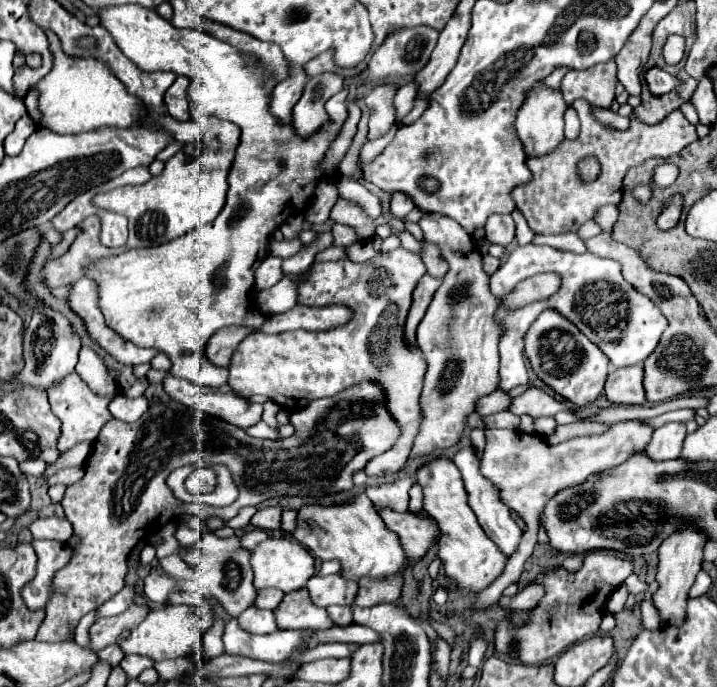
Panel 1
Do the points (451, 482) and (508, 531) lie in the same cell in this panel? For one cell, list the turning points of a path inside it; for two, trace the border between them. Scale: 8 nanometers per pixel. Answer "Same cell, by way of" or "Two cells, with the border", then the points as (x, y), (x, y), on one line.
Two cells, with the border (452, 460), (461, 472), (464, 486), (466, 487), (468, 504), (474, 511), (474, 514), (476, 514), (480, 526), (482, 526), (484, 532), (507, 557)

